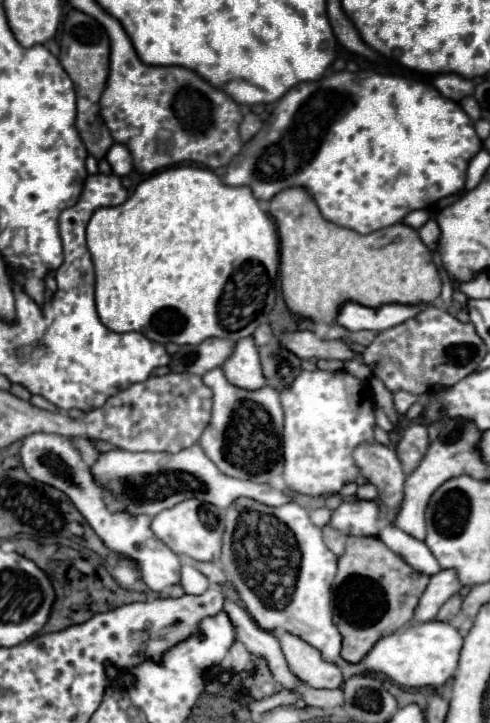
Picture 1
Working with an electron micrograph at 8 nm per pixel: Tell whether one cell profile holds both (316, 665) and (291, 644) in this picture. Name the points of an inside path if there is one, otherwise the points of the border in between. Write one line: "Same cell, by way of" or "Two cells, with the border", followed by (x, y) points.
Same cell, by way of (301, 659)

